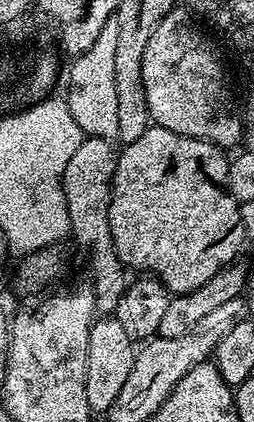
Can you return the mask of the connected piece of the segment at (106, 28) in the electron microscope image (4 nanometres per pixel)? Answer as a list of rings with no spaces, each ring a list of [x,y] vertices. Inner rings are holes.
[[[109,19],[98,31],[98,37],[85,53],[79,54],[68,73],[68,94],[66,100],[74,123],[89,137],[100,137],[115,142],[119,135],[117,92],[114,89],[114,51],[117,50],[116,22]]]

